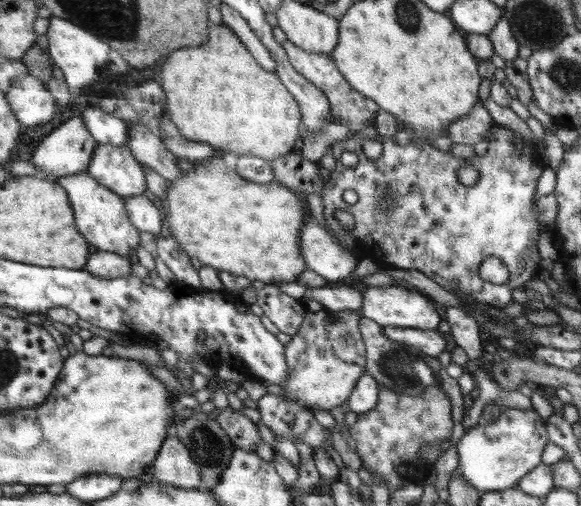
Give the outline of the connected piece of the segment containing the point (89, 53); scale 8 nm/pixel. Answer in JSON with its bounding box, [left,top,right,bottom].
[46,16,130,98]

